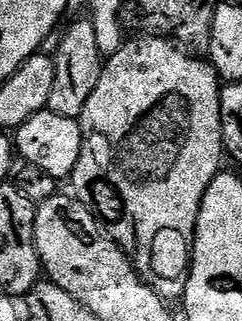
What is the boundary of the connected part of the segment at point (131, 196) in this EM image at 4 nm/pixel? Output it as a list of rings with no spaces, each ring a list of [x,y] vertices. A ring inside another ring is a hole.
[[[147,33],[148,35],[144,35],[141,39],[132,39],[129,41],[121,42],[120,48],[116,50],[112,55],[107,56],[106,62],[100,68],[100,76],[98,77],[98,85],[94,89],[94,93],[90,93],[90,101],[86,101],[86,105],[82,109],[82,113],[80,114],[80,118],[78,120],[81,127],[86,129],[86,134],[84,136],[84,144],[82,145],[82,153],[78,157],[78,165],[76,168],[72,170],[72,174],[70,176],[70,184],[72,183],[72,188],[70,188],[71,194],[75,196],[75,198],[79,199],[82,205],[86,205],[88,210],[92,212],[93,215],[96,216],[97,219],[100,220],[101,224],[106,228],[106,233],[109,237],[116,241],[116,244],[119,247],[123,247],[125,255],[131,260],[134,264],[137,271],[140,273],[141,279],[144,282],[149,283],[150,286],[156,291],[159,291],[161,295],[164,296],[165,300],[173,301],[172,299],[179,300],[181,296],[184,294],[184,286],[188,283],[188,273],[190,270],[191,264],[191,244],[192,240],[195,238],[196,225],[197,225],[197,217],[198,213],[201,209],[201,201],[202,197],[205,195],[206,189],[209,188],[209,185],[213,183],[213,179],[216,175],[221,172],[222,167],[220,167],[222,163],[222,157],[224,158],[224,134],[221,131],[221,101],[220,101],[220,93],[222,90],[222,80],[219,75],[217,75],[215,69],[213,69],[211,62],[207,58],[204,59],[195,59],[192,54],[187,50],[181,49],[171,38],[165,37],[160,33]]]

